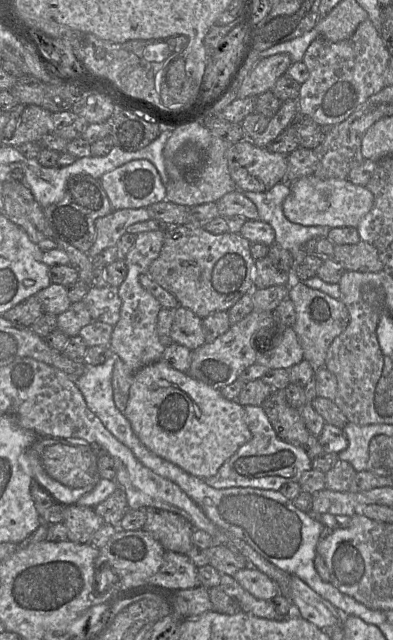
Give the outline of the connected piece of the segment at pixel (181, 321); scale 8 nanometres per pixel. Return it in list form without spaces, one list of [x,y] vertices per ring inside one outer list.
[[[179,306],[174,310],[170,337],[173,343],[194,351],[206,343],[202,319],[191,310]]]

